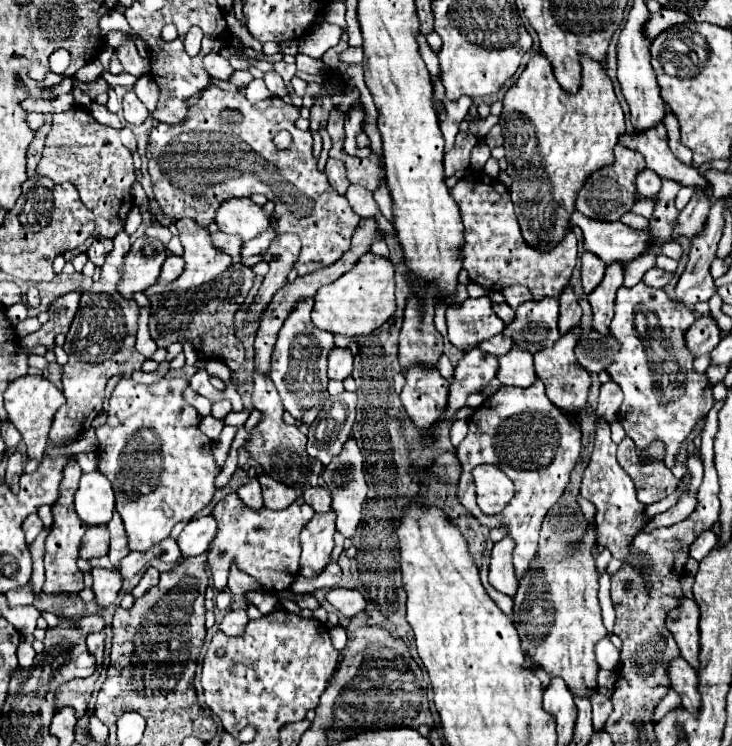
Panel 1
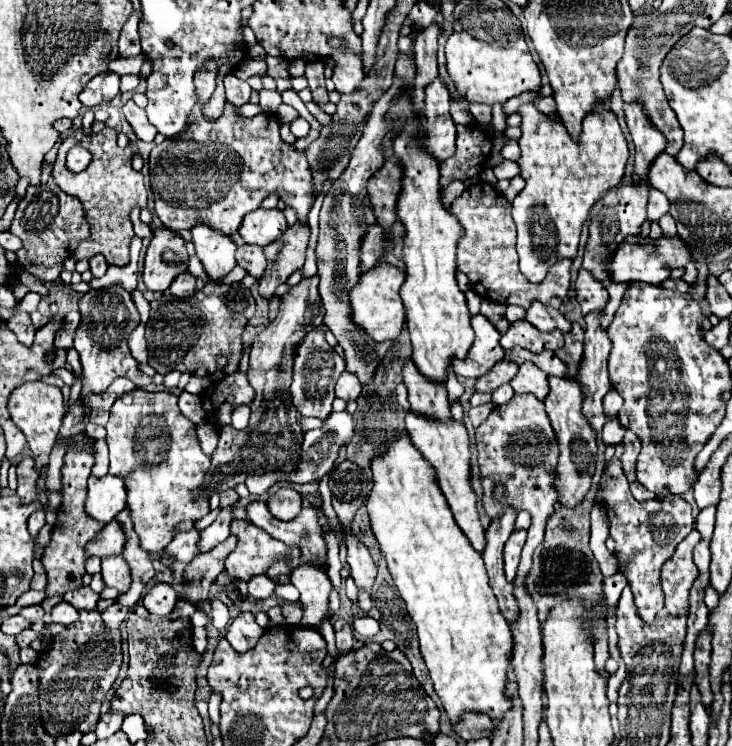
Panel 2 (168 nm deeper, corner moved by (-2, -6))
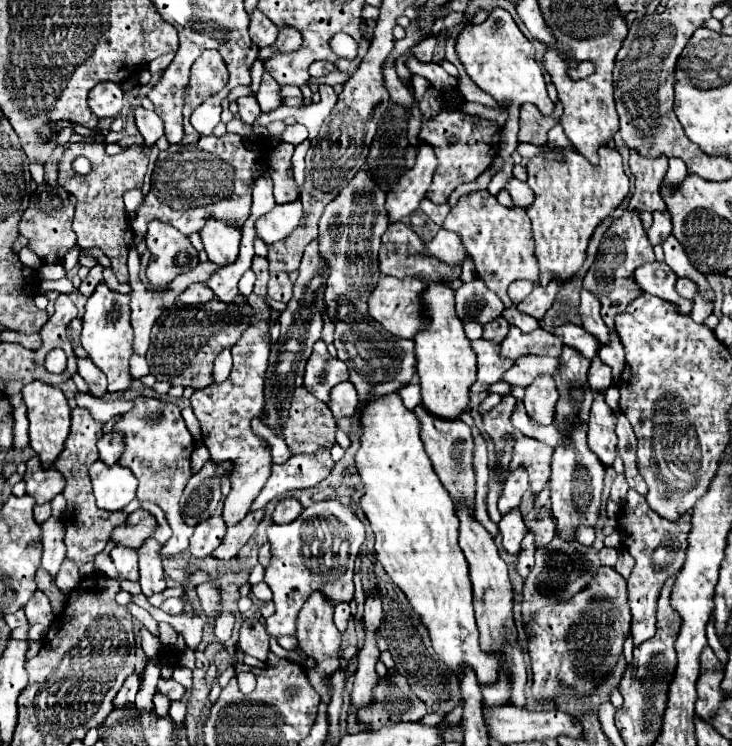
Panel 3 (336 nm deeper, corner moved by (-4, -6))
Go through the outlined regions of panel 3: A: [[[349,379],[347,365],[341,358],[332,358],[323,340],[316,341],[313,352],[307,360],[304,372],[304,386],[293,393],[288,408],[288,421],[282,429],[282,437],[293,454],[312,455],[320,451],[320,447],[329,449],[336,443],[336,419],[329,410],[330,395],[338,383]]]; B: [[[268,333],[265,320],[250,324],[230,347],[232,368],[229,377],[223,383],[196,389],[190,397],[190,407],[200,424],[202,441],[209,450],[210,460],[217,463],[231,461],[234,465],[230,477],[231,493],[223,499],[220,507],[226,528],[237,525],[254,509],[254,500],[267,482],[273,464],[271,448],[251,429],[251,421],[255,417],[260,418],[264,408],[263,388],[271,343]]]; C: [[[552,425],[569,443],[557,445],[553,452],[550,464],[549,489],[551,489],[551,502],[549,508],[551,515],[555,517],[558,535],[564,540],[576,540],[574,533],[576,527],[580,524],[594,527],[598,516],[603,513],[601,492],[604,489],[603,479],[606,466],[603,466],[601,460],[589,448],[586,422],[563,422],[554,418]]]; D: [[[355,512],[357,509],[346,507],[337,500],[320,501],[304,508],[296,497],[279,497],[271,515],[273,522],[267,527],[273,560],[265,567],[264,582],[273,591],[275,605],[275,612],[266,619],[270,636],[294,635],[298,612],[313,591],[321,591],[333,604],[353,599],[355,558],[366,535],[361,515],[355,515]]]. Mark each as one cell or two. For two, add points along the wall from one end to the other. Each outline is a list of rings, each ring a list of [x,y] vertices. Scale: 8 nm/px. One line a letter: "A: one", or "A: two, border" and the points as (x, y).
A: two, border (304, 385), (304, 388), (314, 397), (327, 404)
B: one
C: one
D: two, border (303, 507), (293, 520), (286, 523), (273, 522)

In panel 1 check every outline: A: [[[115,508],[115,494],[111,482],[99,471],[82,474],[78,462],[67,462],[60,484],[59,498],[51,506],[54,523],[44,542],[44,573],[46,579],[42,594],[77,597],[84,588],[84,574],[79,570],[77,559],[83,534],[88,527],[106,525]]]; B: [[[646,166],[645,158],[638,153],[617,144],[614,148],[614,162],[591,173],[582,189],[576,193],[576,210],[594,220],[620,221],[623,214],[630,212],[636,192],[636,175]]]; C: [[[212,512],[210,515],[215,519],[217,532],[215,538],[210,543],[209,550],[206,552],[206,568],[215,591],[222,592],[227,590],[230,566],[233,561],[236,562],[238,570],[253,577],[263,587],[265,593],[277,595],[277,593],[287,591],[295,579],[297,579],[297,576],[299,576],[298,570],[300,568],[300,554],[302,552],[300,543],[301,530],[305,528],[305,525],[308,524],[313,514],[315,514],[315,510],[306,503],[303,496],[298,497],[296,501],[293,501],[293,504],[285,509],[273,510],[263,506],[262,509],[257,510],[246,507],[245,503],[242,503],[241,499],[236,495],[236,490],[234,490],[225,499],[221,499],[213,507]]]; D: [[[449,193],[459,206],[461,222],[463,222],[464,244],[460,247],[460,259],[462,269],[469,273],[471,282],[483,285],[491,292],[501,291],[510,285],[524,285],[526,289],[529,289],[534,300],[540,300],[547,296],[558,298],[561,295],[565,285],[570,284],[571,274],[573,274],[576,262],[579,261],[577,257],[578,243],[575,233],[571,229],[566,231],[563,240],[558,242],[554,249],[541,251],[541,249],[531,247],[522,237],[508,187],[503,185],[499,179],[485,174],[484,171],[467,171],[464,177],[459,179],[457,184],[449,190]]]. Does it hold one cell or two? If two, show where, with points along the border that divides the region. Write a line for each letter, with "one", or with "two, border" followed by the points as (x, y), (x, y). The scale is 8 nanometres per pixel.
A: two, border (82, 474), (73, 495), (73, 508), (76, 515), (87, 527)
B: one
C: one
D: one

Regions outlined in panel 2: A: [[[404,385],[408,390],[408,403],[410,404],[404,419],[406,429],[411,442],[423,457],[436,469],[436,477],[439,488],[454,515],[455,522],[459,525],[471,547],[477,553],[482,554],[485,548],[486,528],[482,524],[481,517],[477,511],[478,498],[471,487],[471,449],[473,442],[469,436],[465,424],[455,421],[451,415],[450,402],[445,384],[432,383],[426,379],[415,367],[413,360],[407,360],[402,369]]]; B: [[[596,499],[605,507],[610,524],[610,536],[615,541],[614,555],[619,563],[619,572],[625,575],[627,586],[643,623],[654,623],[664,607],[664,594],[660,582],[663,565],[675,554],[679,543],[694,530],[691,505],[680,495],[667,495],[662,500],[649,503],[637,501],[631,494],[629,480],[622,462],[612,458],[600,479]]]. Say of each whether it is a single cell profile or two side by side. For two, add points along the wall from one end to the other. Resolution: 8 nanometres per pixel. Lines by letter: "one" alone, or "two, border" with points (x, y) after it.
A: two, border (408, 412), (414, 411), (428, 418), (442, 419), (444, 421), (453, 419)
B: one

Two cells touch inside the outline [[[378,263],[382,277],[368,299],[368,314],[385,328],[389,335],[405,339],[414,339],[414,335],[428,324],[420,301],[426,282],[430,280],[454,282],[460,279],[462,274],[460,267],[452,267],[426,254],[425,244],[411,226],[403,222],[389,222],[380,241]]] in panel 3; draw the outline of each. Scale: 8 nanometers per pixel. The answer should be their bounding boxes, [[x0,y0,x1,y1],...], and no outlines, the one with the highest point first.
[[378,222,462,282],[368,276,428,339]]

